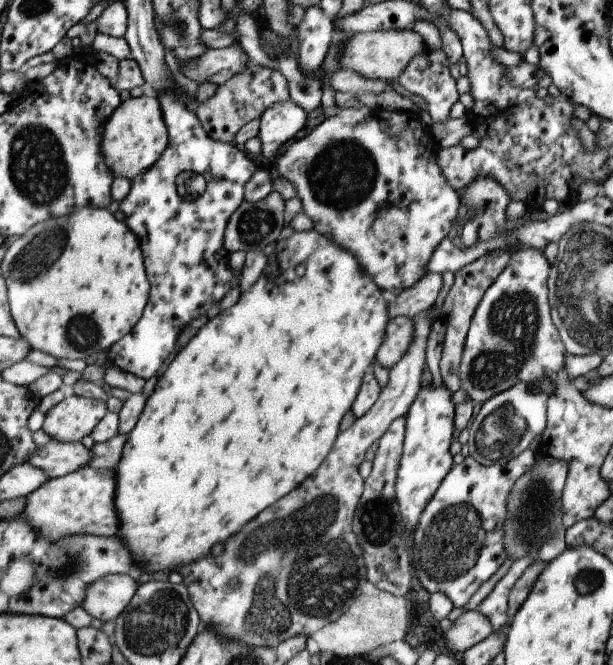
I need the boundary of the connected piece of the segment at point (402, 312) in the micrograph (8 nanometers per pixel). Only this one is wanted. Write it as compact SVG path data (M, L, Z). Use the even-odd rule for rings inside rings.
M426 273L411 288L405 288L397 296L389 297L387 319L395 318L395 316L413 319L421 312L430 311L441 287L441 274Z

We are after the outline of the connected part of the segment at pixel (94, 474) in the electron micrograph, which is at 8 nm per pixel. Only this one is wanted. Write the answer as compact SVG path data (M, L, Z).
M83 466L61 477L47 479L37 490L25 497L25 507L20 513L45 540L59 540L63 536L87 534L94 536L114 536L119 532L117 512L115 512L115 470L95 469Z

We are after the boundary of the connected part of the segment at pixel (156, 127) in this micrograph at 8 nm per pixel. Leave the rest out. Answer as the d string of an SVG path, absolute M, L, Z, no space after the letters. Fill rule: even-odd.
M143 95L138 98L130 97L120 102L119 107L109 116L109 120L103 124L101 155L112 177L121 176L131 181L147 168L151 168L167 147L167 140L167 128L156 98Z

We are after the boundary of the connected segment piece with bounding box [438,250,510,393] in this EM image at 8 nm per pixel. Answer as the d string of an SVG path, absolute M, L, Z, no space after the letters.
M493 250L493 252L487 252L487 254L461 266L453 272L453 284L451 288L449 288L445 300L443 300L442 313L446 317L447 328L445 329L445 336L443 338L441 359L438 362L442 385L451 393L460 389L458 378L459 360L463 352L463 344L471 316L473 316L475 308L477 308L477 304L479 304L479 300L483 297L485 290L489 288L493 280L495 280L503 271L503 268L507 266L509 258L510 254L507 254L505 250Z

